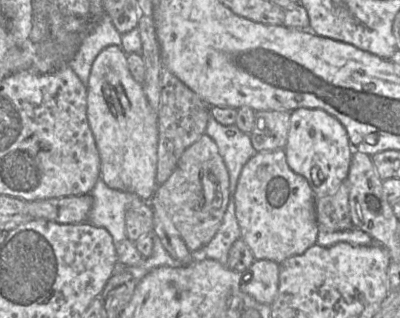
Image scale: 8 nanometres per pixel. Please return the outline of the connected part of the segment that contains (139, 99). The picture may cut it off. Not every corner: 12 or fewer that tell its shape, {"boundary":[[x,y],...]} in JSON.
{"boundary":[[119,46],[87,84],[87,119],[111,189],[150,201],[158,115]]}

